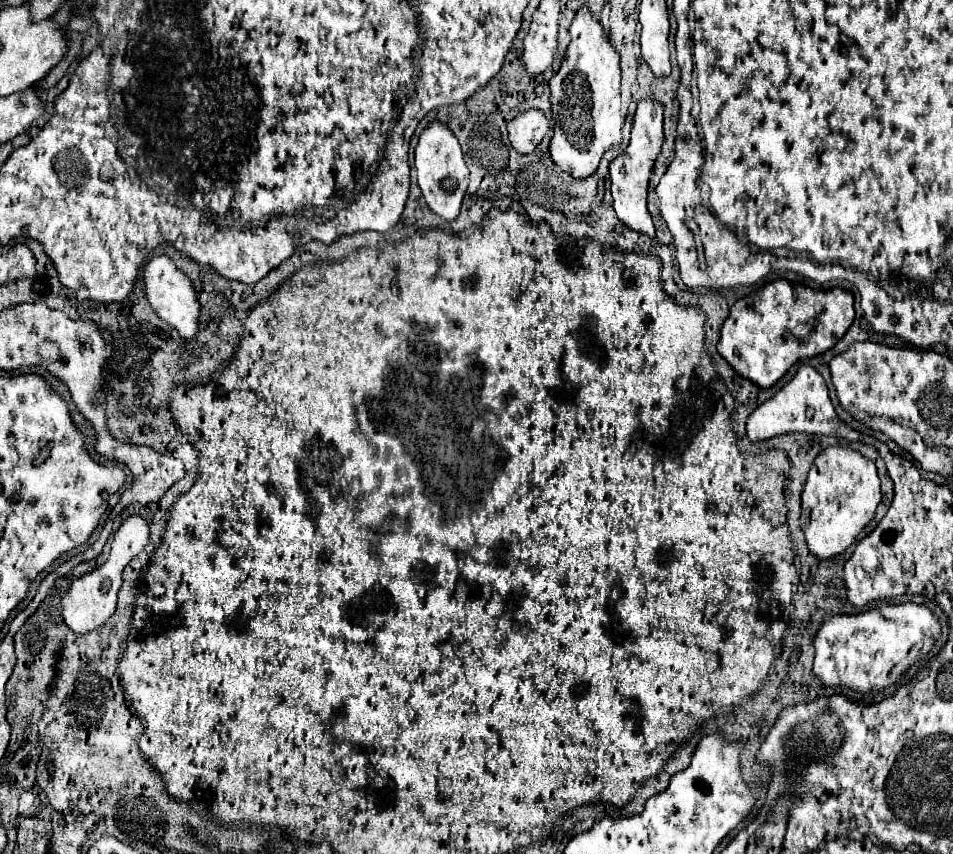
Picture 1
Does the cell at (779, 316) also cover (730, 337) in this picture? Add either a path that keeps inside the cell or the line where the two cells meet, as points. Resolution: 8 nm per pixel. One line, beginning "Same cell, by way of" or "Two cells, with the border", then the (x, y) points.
Same cell, by way of (758, 326), (741, 323), (733, 341), (729, 339)

